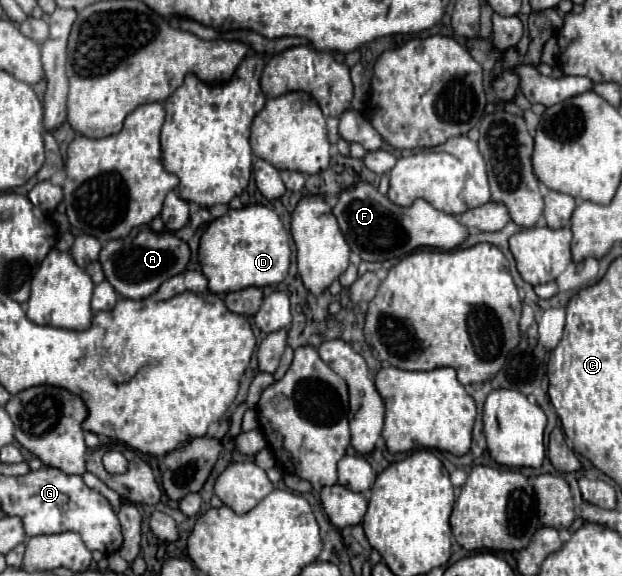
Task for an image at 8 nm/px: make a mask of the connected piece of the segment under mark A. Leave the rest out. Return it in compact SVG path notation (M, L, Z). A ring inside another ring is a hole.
M144 226L136 232L136 236L118 238L118 240L110 240L108 244L104 244L98 260L102 264L106 280L112 284L112 288L120 296L130 298L130 300L142 300L150 296L152 292L156 292L156 288L164 280L180 274L186 268L190 260L190 248L172 232L162 232L160 236L152 232L152 228Z

